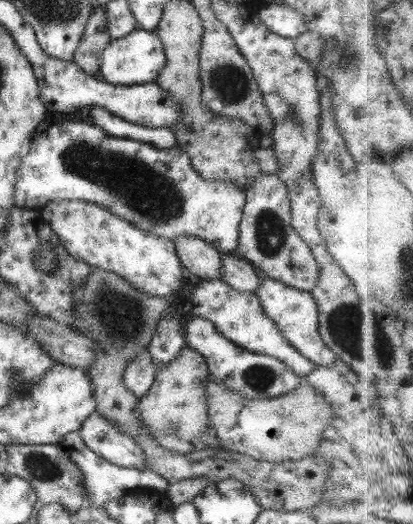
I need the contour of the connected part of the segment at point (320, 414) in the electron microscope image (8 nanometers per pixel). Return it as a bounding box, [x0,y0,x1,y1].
[207,374,329,463]

